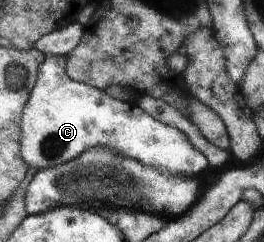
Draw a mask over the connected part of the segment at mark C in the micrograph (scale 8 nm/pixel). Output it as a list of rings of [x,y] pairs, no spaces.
[[[46,57],[38,74],[37,91],[32,91],[33,103],[29,103],[29,111],[25,111],[25,159],[29,165],[36,165],[38,169],[53,167],[76,158],[88,147],[107,144],[122,154],[141,160],[141,163],[153,164],[170,172],[185,172],[195,176],[208,167],[208,158],[180,128],[161,123],[134,101],[114,98],[101,88],[72,80],[65,73],[64,63],[65,59],[61,57]]]

